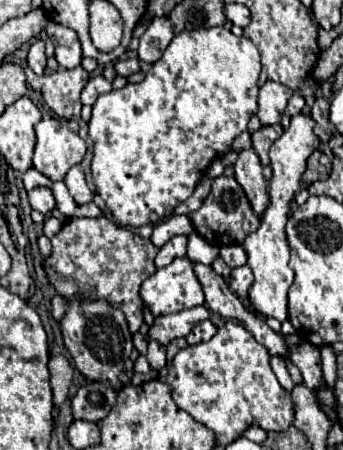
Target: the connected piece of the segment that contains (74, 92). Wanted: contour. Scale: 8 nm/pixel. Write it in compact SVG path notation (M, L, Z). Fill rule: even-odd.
M75 67L71 71L61 69L53 73L45 73L37 77L37 83L41 85L41 93L45 103L53 111L61 111L61 117L75 119L79 124L78 134L85 140L87 152L82 164L85 167L85 178L92 192L96 193L93 176L90 169L90 159L93 157L93 142L88 137L88 125L81 119L81 91L89 81L89 73L83 67Z

